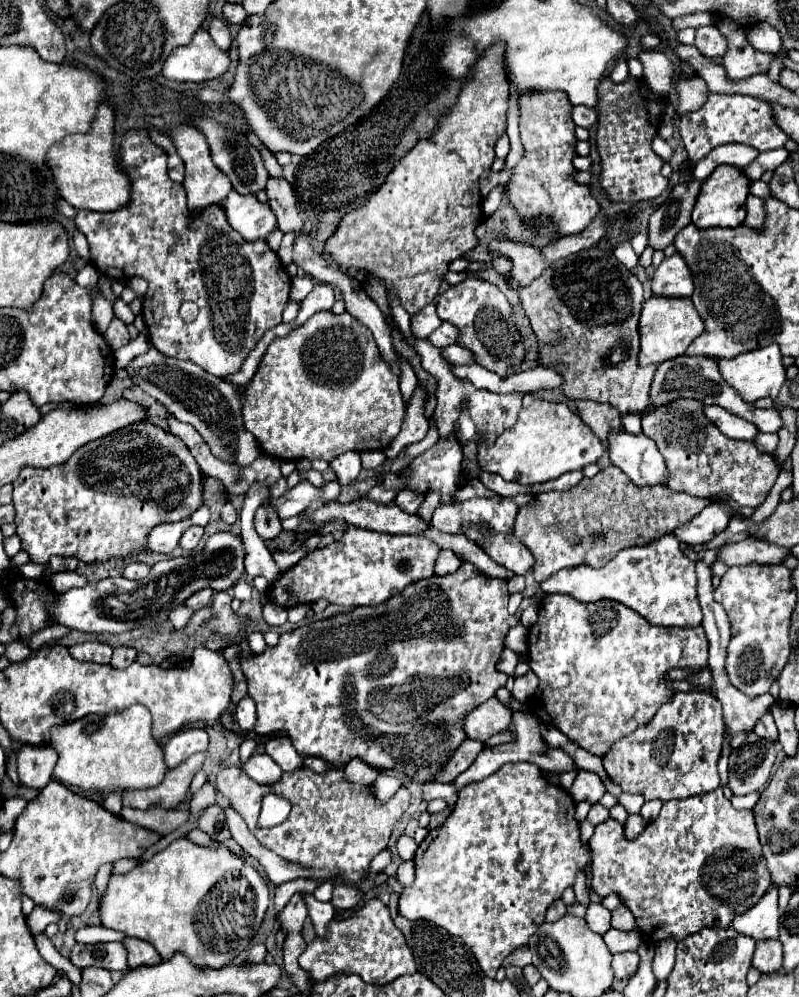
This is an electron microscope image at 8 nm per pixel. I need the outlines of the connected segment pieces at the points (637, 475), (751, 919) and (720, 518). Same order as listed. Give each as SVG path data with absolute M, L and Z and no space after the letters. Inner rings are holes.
M625 429L611 431L607 437L609 459L619 467L633 483L665 485L665 459L655 443L643 433L631 435Z
M771 887L761 901L751 907L745 915L733 921L733 929L755 941L767 941L779 937L779 909L777 909L777 887Z
M711 503L697 515L697 519L693 519L693 523L685 523L685 527L681 527L673 533L677 535L679 541L687 543L689 547L705 545L717 533L723 533L727 529L731 517L733 515L729 511L725 511L725 507L721 503Z

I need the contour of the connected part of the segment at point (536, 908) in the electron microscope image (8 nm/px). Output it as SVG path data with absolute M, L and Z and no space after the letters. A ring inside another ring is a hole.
M523 761L505 763L483 781L461 787L459 799L445 823L433 831L419 827L414 839L417 845L423 843L413 859L417 867L415 881L399 899L401 913L413 921L433 921L451 935L461 937L487 977L495 977L511 951L529 943L529 937L545 921L549 905L561 899L567 887L575 885L577 873L591 871L591 847L581 841L575 801L565 789L551 785L537 765Z

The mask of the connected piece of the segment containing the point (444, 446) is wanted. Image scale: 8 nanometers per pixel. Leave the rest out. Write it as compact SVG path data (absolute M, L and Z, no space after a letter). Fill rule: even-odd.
M449 437L449 439L439 439L431 449L427 449L425 453L421 453L421 455L417 455L417 457L413 459L409 477L399 477L397 473L387 473L387 475L381 475L381 477L379 477L379 483L385 485L387 489L391 489L391 487L415 489L415 491L419 491L421 495L439 491L439 493L441 493L441 501L453 501L451 493L459 487L457 479L461 477L461 459L463 459L463 453L461 453L461 445L459 445L457 439L453 439L453 437Z

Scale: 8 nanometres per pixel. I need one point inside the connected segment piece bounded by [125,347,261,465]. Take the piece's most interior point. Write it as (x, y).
(211, 405)

